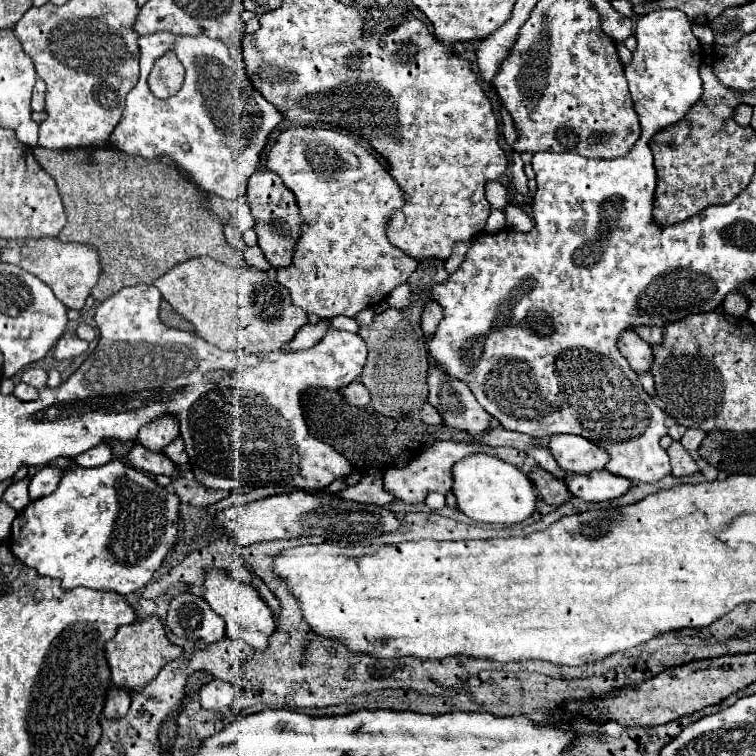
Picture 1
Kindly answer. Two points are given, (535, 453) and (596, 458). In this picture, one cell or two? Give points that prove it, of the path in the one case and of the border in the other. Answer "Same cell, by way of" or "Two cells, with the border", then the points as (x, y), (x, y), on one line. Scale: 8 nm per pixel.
Two cells, with the border (546, 445), (548, 449), (551, 451), (551, 454), (553, 454), (553, 458), (555, 458), (555, 460), (563, 467), (563, 470), (566, 470), (566, 473)

